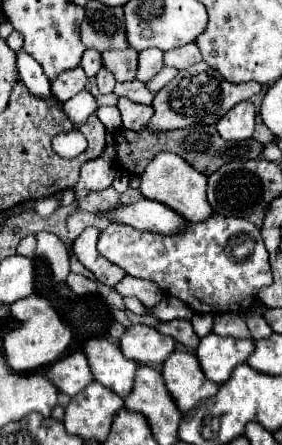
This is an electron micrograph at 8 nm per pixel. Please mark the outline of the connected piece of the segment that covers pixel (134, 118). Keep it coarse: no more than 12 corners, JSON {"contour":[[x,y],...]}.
{"contour":[[119,98],[125,130],[143,130],[153,116],[151,106]]}

